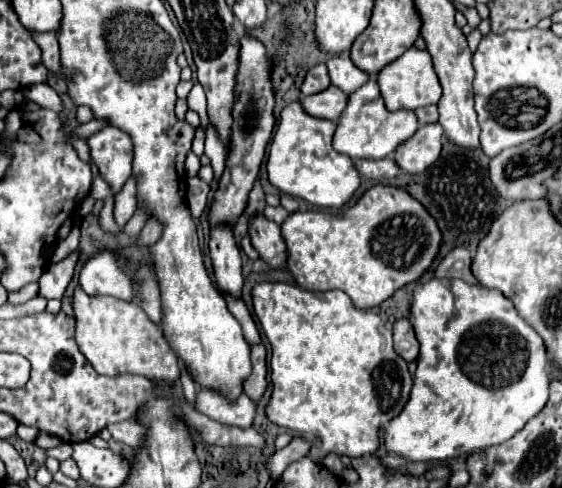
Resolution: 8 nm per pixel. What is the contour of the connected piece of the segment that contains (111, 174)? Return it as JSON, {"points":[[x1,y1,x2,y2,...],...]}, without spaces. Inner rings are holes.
{"points":[[106,126,88,138,90,158,116,196,132,172,132,142,122,130]]}

